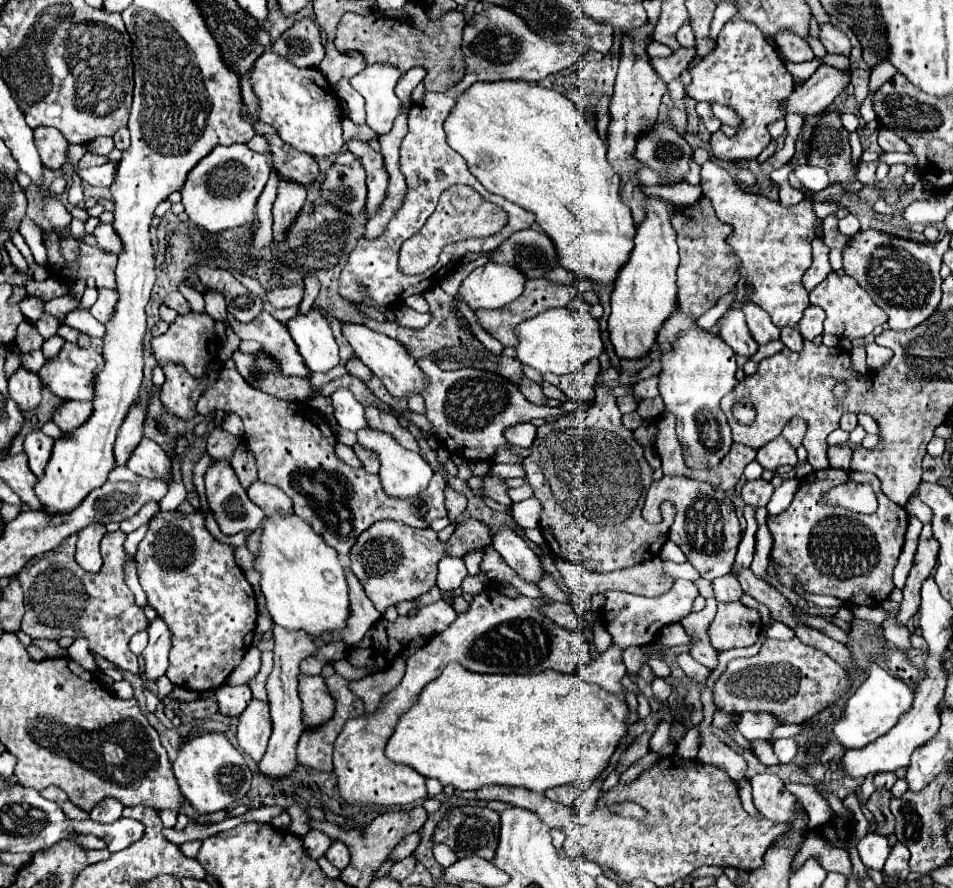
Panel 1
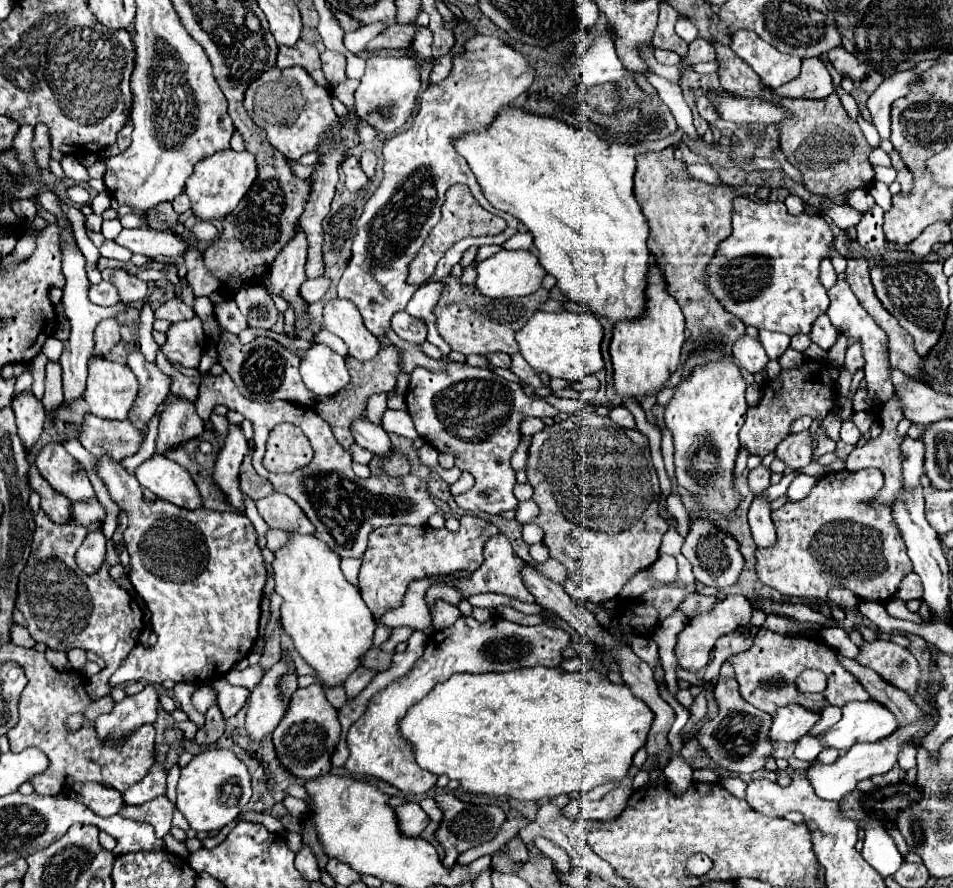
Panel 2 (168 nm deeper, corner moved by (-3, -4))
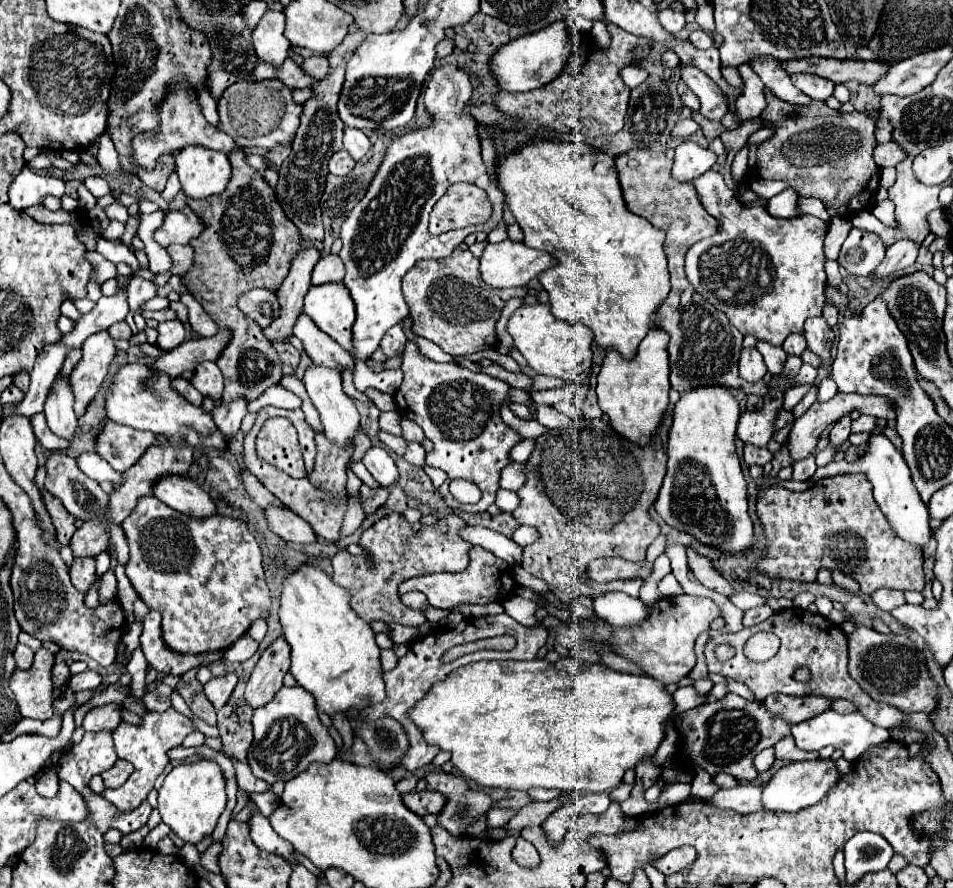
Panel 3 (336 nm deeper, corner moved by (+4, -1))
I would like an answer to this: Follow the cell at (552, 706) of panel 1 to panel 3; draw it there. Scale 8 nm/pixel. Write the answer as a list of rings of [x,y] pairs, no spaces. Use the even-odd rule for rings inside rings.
[[[561,657],[555,663],[549,663],[545,659],[533,659],[533,661],[477,661],[477,663],[469,663],[465,667],[455,669],[453,673],[447,675],[445,681],[435,683],[431,687],[431,691],[415,705],[415,709],[411,709],[409,717],[415,721],[415,725],[419,725],[419,729],[423,731],[423,737],[427,739],[429,745],[437,745],[443,751],[451,751],[451,763],[469,779],[477,781],[479,785],[485,787],[501,787],[501,789],[521,789],[527,791],[531,787],[545,787],[545,789],[561,789],[567,793],[583,793],[583,791],[591,791],[591,793],[601,793],[607,789],[613,789],[621,783],[623,771],[627,769],[635,769],[635,765],[639,761],[645,761],[649,757],[655,755],[657,747],[661,745],[661,741],[665,739],[665,729],[667,723],[673,717],[673,697],[667,693],[665,685],[661,681],[655,681],[651,677],[645,675],[633,675],[633,673],[625,673],[625,671],[613,671],[601,663],[589,663],[589,661],[579,661],[575,657]]]

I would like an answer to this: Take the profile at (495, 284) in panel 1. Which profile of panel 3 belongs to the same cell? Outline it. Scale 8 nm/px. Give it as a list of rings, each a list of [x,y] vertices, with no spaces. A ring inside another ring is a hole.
[[[505,239],[495,245],[489,243],[479,261],[481,261],[481,279],[491,287],[527,287],[531,279],[535,279],[539,273],[557,263],[549,253],[531,249],[525,243],[517,243],[511,239]]]

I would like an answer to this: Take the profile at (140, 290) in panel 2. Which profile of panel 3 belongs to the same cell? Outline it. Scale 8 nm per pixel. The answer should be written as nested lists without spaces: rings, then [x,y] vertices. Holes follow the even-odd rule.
[[[135,275],[129,289],[127,289],[127,295],[129,295],[129,307],[133,313],[137,313],[141,309],[141,305],[149,299],[153,299],[157,295],[157,285]]]

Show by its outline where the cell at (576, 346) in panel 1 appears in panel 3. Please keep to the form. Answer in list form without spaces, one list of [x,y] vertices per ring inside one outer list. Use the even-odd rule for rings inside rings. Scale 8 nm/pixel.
[[[549,303],[521,305],[507,321],[507,333],[513,337],[517,351],[535,369],[535,373],[559,377],[563,381],[573,381],[581,373],[591,369],[591,341],[593,333],[579,323],[559,321],[551,315]]]

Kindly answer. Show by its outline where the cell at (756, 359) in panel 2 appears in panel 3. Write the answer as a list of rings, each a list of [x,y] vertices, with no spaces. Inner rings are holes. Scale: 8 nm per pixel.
[[[743,349],[741,359],[739,359],[739,373],[749,383],[757,383],[763,379],[767,369],[765,369],[763,357],[757,349]]]

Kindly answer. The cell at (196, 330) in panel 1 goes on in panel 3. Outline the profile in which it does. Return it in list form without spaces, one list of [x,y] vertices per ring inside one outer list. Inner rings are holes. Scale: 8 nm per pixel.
[[[175,319],[175,321],[159,323],[157,333],[159,333],[157,347],[161,347],[163,351],[171,351],[171,349],[175,349],[175,347],[179,347],[183,343],[187,331],[185,331],[183,323],[179,319]]]

